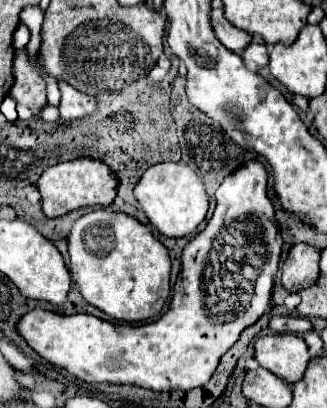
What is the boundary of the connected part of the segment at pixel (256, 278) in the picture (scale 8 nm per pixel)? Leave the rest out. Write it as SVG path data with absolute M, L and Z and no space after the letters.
M246 161L234 173L230 173L216 189L216 209L206 229L200 231L182 251L182 271L176 279L170 309L154 323L146 325L118 325L86 313L80 315L58 315L48 309L32 309L18 323L18 333L26 343L46 361L56 367L64 367L74 377L88 383L118 383L136 385L150 391L172 391L172 389L194 389L208 383L218 367L220 357L240 331L248 323L256 323L258 317L268 313L274 277L282 253L282 237L276 221L274 205L268 197L268 173L258 161Z

